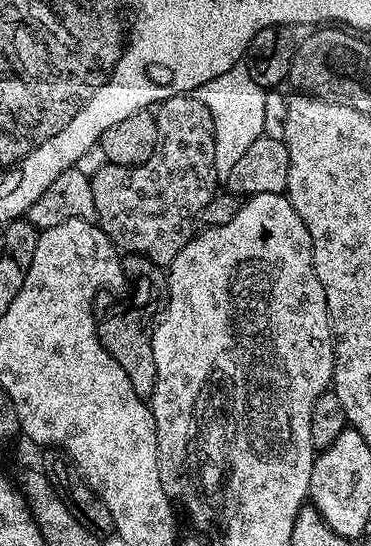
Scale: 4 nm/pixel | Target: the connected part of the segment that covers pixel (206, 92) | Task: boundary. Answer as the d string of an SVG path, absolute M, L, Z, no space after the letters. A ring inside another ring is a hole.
M239 63L224 71L224 75L200 86L196 90L196 96L200 103L204 103L204 107L208 107L212 115L216 143L216 171L219 178L225 179L235 163L248 151L248 147L252 147L252 143L256 143L256 139L260 139L267 132L267 90L262 89L260 83L252 79L252 75L248 75L245 64Z

